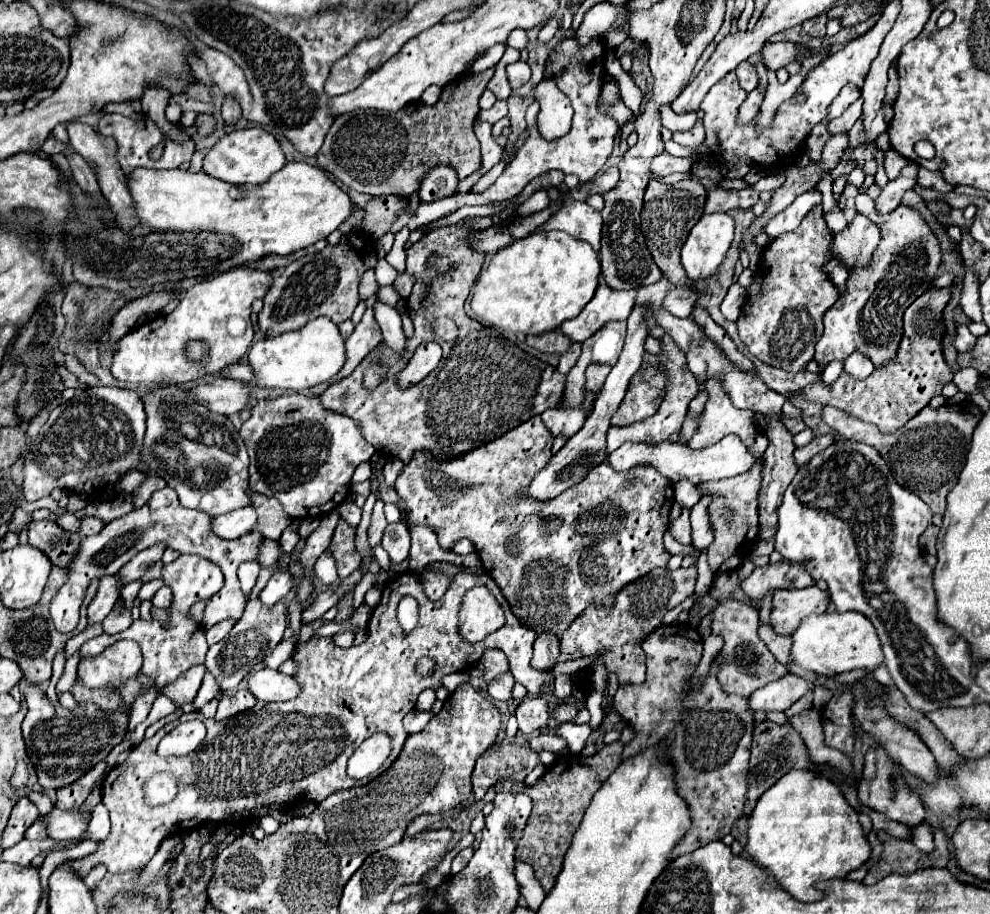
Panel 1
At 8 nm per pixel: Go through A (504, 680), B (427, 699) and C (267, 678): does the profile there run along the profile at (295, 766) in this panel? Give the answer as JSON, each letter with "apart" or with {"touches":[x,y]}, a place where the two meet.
{"A":{"touches":[512,675]},"B":{"touches":[419,694]},"C":{"touches":[285,700]}}

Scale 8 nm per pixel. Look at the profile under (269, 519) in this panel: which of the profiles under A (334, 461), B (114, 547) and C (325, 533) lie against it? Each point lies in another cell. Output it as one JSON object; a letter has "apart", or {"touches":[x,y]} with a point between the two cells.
{"A":{"touches":[272,497]},"B":{"touches":[260,532]},"C":"apart"}

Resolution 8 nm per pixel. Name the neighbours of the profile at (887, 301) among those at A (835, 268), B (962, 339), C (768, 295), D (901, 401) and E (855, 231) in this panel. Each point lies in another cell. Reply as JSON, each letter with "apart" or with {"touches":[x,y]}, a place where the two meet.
{"A":{"touches":[846,284]},"B":"apart","C":{"touches":[823,325]},"D":{"touches":[903,327]},"E":{"touches":[878,243]}}

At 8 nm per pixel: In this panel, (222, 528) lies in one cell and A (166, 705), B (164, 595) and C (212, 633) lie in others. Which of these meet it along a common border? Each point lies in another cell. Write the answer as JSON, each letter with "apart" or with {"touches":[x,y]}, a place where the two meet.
{"A":"apart","B":"apart","C":"apart"}

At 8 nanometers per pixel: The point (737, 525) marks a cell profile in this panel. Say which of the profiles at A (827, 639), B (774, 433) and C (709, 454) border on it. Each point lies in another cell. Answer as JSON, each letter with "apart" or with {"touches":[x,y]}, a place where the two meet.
{"A":"apart","B":{"touches":[757,496]},"C":{"touches":[727,477]}}

